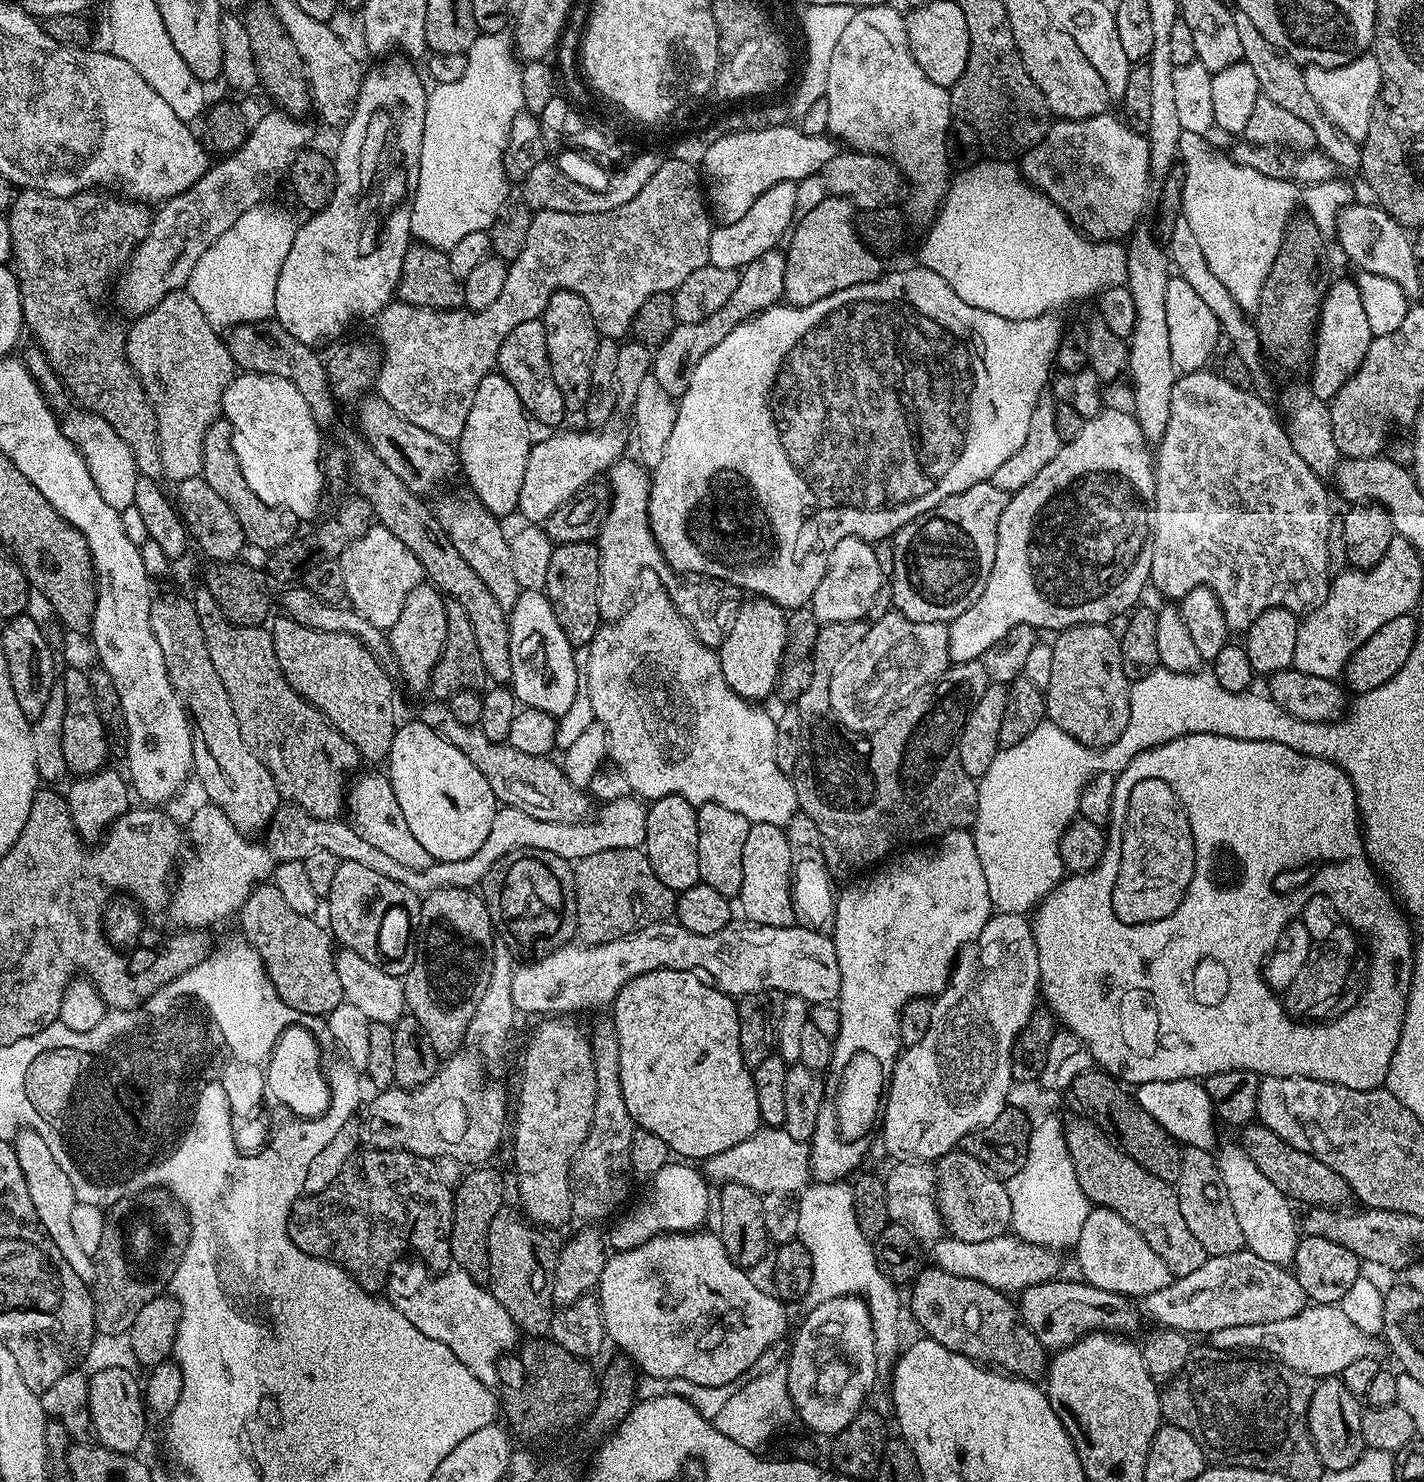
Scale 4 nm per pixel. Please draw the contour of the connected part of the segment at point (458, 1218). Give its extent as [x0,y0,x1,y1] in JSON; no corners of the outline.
[450,1166,505,1283]

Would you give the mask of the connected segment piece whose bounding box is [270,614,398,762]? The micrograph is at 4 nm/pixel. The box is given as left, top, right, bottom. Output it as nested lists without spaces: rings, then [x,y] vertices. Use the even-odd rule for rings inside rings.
[[[285,614],[278,616],[276,621],[271,621],[270,631],[274,642],[274,654],[278,658],[278,666],[286,682],[290,682],[292,689],[303,700],[310,701],[324,715],[324,719],[360,751],[365,761],[387,761],[388,751],[394,742],[394,734],[398,727],[396,704],[392,701],[392,680],[388,677],[389,669],[381,665],[368,648],[364,652],[348,652],[352,636],[344,632],[336,633],[334,636],[316,636],[318,630],[304,628]]]

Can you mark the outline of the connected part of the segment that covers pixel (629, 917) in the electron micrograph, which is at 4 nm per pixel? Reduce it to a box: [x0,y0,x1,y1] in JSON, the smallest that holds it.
[574,846,677,945]

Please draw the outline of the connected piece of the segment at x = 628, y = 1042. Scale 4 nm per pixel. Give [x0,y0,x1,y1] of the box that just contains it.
[610,968,761,1162]

